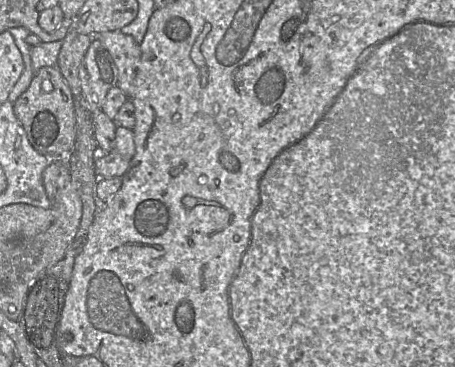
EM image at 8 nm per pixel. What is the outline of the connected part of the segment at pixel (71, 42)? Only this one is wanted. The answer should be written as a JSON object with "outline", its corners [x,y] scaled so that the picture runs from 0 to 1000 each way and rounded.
{"outline":[[[158,76],[136,109],[123,183],[152,232],[160,267],[180,262],[174,183],[200,112],[202,98],[174,90],[165,76]]]}

